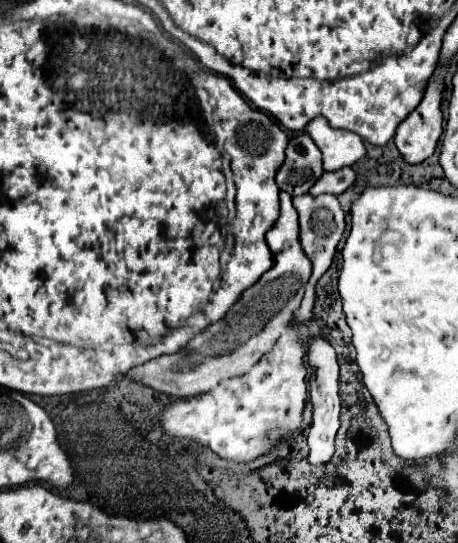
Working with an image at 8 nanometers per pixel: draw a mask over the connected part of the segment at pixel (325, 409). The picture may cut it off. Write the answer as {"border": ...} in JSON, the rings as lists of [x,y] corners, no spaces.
{"border":[[[324,337],[310,339],[310,367],[314,369],[316,377],[310,379],[310,403],[314,407],[314,421],[308,433],[308,463],[310,465],[326,465],[334,457],[334,437],[340,427],[340,397],[338,397],[338,361],[336,351]]]}

